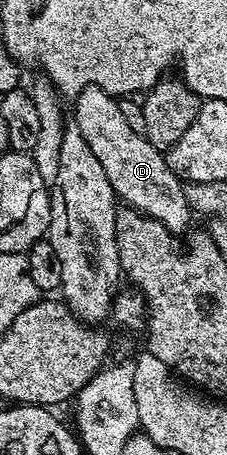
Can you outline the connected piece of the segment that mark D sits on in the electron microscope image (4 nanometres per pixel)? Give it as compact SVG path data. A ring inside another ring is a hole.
M96 86L85 88L74 95L75 118L73 125L79 129L83 142L89 144L102 174L109 176L116 199L123 198L128 207L138 210L147 218L157 220L166 230L179 236L188 229L193 211L185 200L184 182L174 174L167 163L164 151L153 148L144 134L133 132L125 115L121 113L119 98Z

